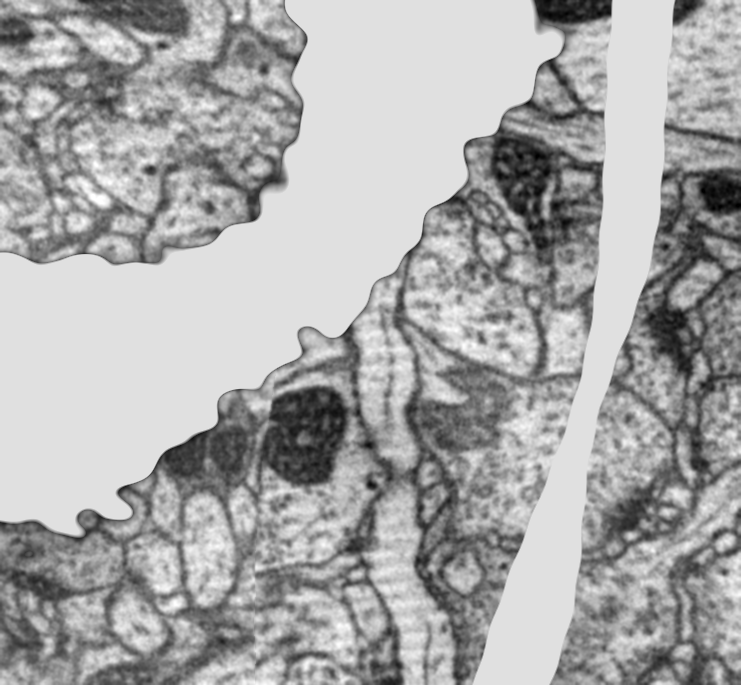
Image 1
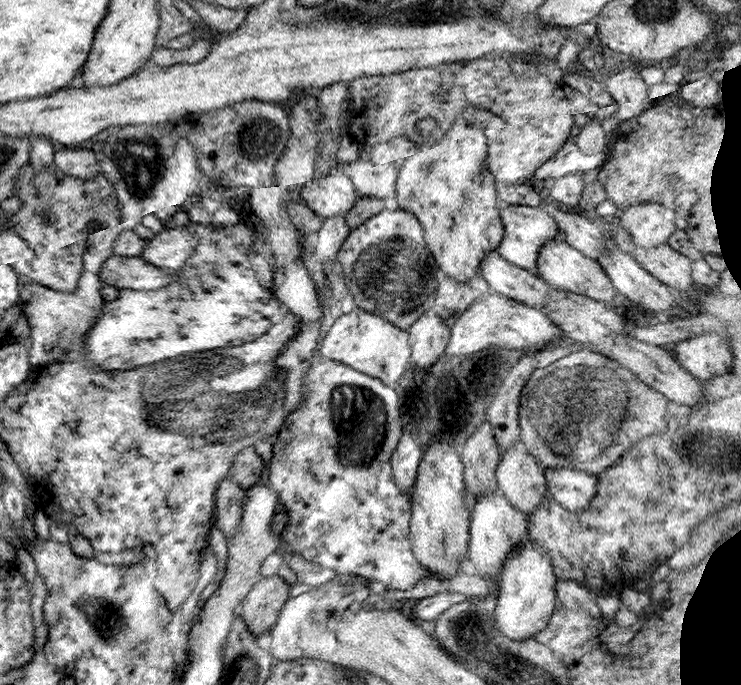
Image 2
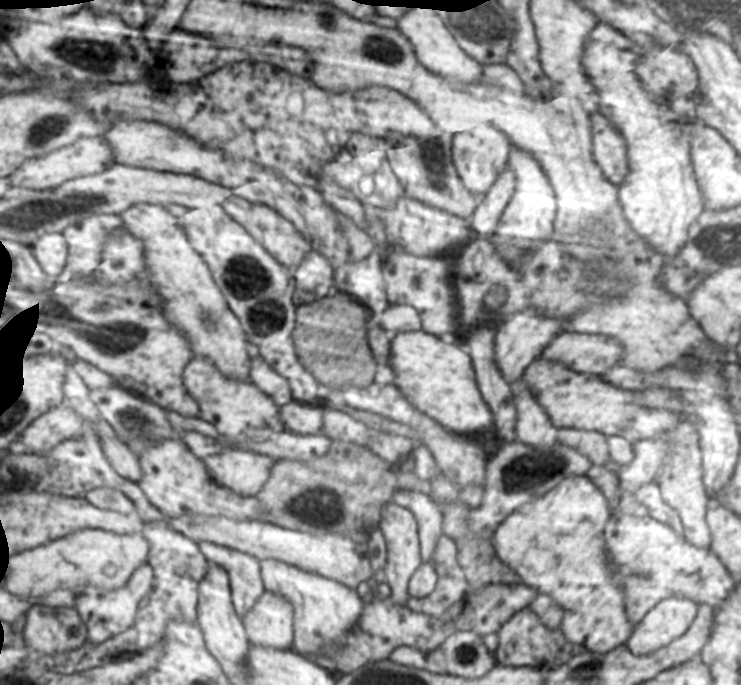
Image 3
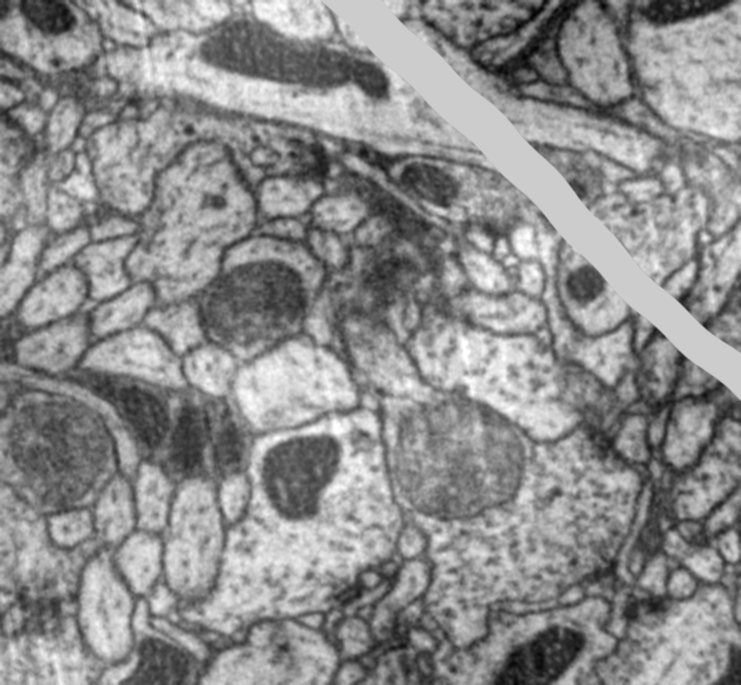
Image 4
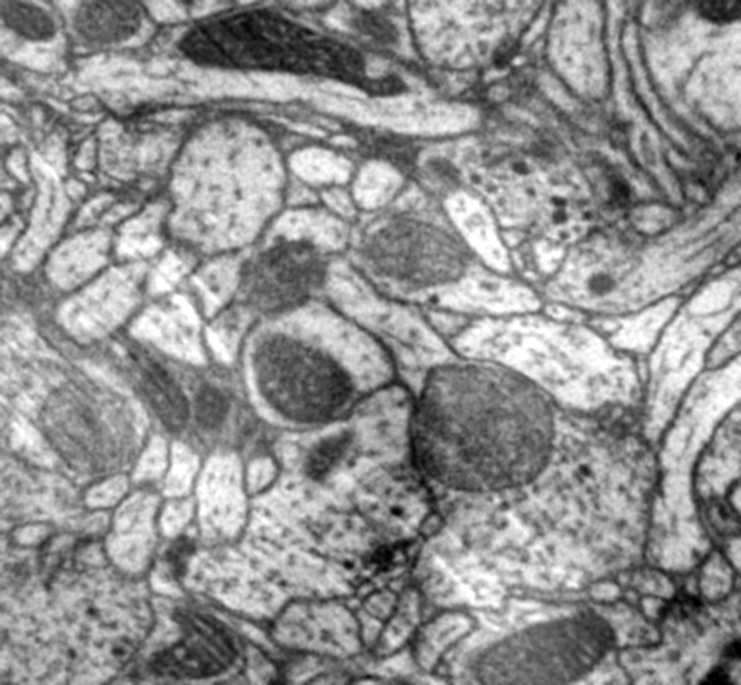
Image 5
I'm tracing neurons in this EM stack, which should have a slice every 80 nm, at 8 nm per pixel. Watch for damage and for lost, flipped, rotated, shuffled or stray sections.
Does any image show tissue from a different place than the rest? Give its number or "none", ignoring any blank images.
3

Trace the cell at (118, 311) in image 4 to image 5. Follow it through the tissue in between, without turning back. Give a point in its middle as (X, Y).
(171, 268)

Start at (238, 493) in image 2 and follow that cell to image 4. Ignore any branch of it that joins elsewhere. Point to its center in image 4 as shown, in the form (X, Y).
(414, 576)

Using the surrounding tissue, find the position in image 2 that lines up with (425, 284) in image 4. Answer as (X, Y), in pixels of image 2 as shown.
(252, 262)

